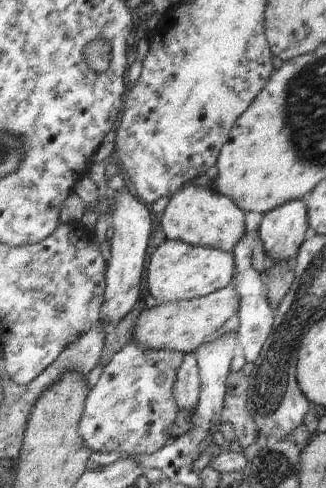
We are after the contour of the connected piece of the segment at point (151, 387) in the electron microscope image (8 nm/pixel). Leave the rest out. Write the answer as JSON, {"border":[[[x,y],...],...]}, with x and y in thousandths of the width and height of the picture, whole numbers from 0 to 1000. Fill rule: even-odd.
{"border":[[[396,701],[365,717],[261,820],[242,889],[282,928],[472,930],[515,912],[521,881],[543,857],[531,791],[561,723],[525,717],[445,717]]]}

